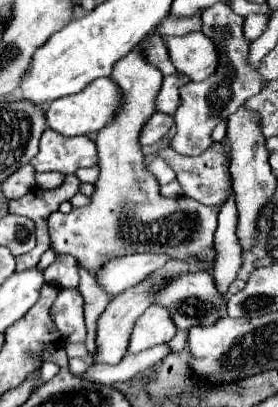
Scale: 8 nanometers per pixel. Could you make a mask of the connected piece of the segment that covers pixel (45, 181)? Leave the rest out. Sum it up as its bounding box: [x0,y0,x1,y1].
[37,171,65,189]

